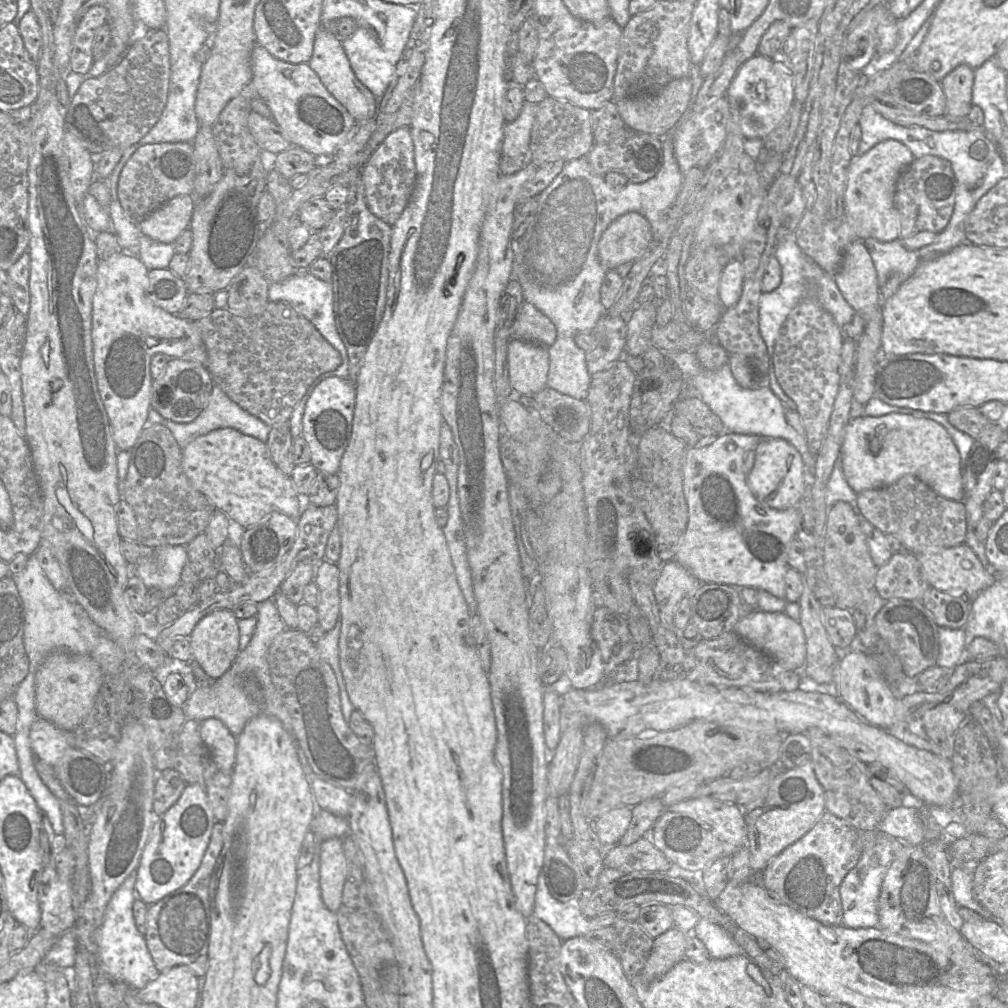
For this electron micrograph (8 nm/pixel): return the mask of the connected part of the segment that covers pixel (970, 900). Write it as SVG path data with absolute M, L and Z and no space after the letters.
M973 865L972 867L955 866L951 873L953 897L960 907L969 908L984 919L992 919L991 914L973 897Z

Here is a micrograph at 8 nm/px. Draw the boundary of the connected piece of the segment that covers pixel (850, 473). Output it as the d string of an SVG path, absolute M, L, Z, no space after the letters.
M900 413L851 419L845 429L840 457L845 479L856 493L893 484L905 475L914 475L942 497L962 502L965 499L959 452L946 429L933 420Z

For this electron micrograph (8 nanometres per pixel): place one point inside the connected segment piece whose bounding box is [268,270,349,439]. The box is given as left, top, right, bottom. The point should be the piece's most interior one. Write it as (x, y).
(313, 298)

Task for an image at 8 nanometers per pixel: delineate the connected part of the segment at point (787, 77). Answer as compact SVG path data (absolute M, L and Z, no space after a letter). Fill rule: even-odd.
M782 50L772 57L755 54L740 66L725 98L729 102L732 119L739 125L743 137L764 140L784 120L795 101L794 72L789 56ZM760 81L766 84L765 95L757 93L757 84Z

